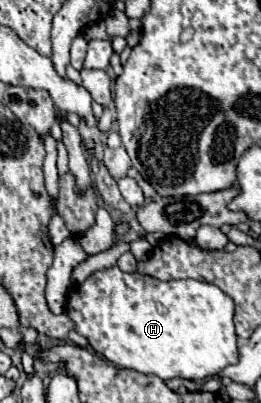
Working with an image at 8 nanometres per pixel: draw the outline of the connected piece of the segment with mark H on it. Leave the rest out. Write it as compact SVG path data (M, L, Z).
M116 265L92 273L84 283L70 293L66 315L74 321L74 329L88 339L92 349L110 363L134 369L138 373L152 373L160 379L192 379L202 381L220 373L226 365L238 361L238 345L234 333L234 301L216 285L196 279L160 281L150 275L124 273Z

